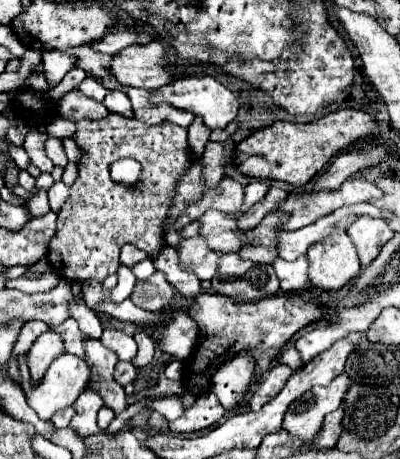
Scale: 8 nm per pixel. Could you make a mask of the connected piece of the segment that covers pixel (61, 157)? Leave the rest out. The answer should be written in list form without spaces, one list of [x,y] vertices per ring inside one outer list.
[[[48,139],[46,143],[46,153],[48,157],[54,161],[54,165],[60,165],[60,167],[66,167],[68,159],[66,159],[66,153],[64,153],[64,145],[62,145],[62,139]]]

